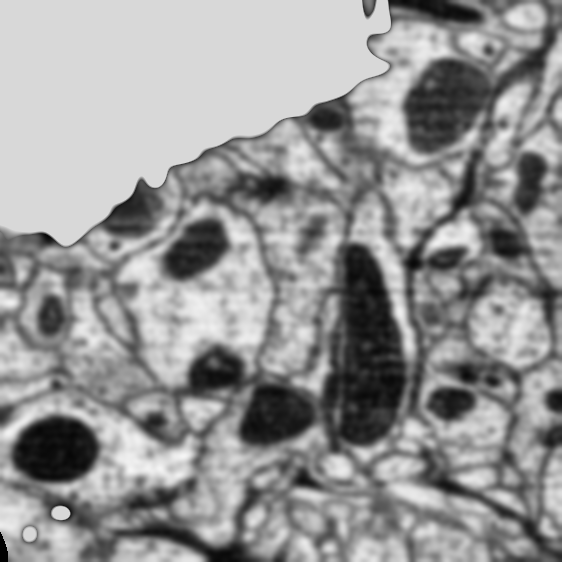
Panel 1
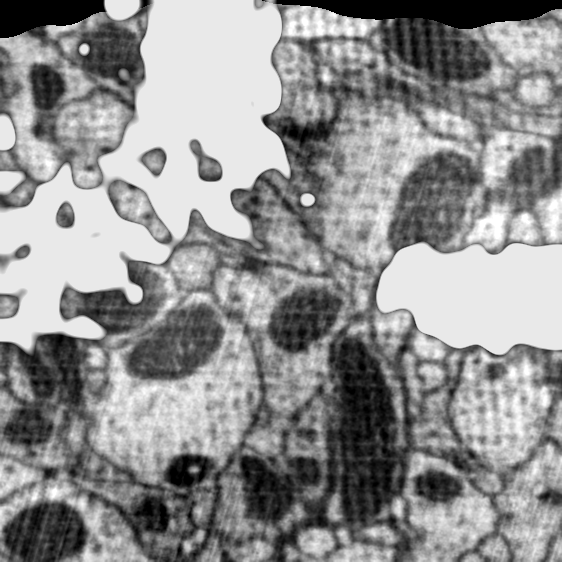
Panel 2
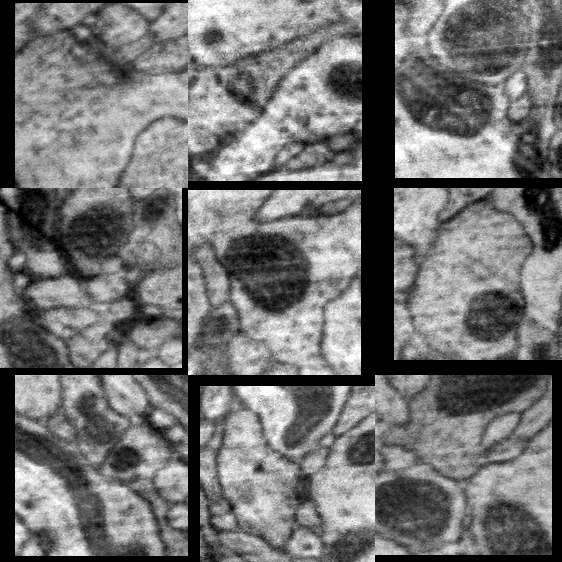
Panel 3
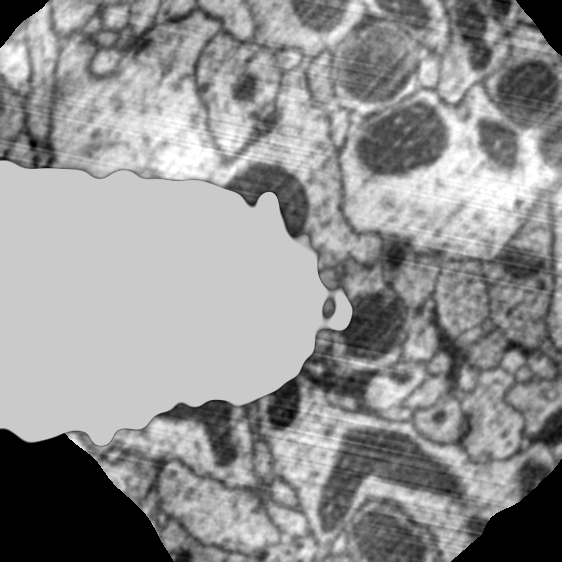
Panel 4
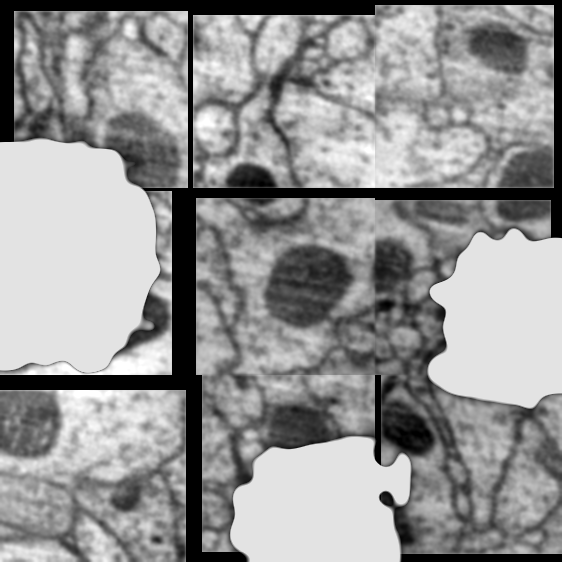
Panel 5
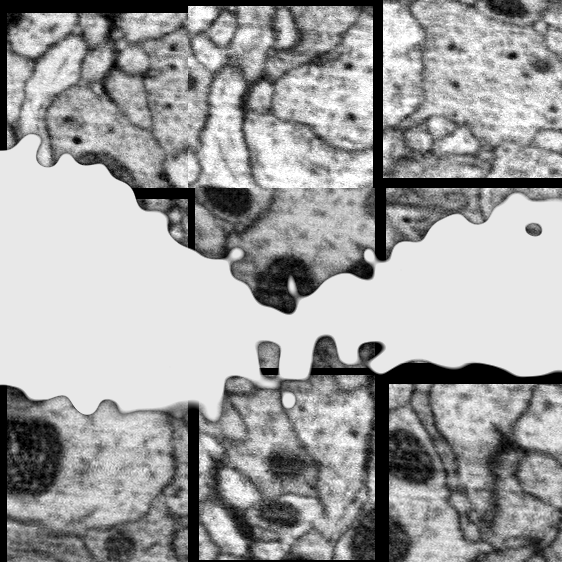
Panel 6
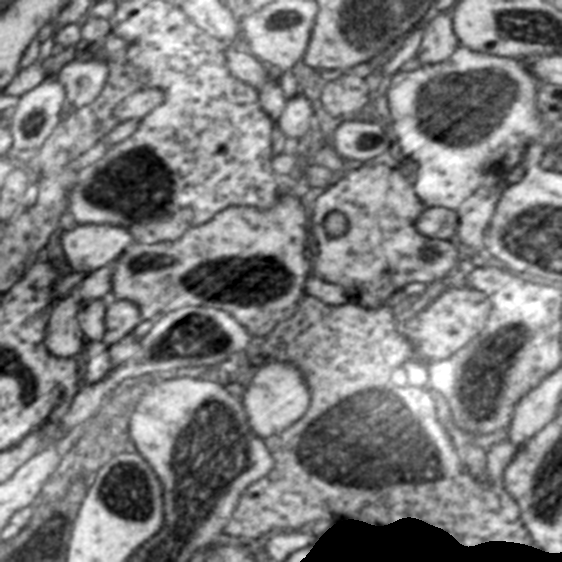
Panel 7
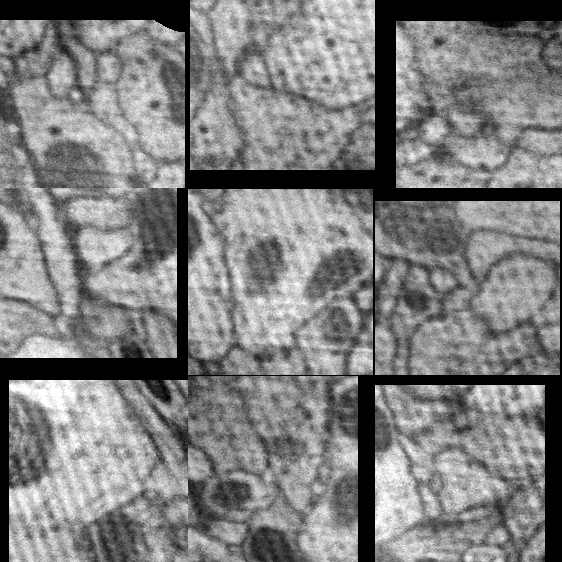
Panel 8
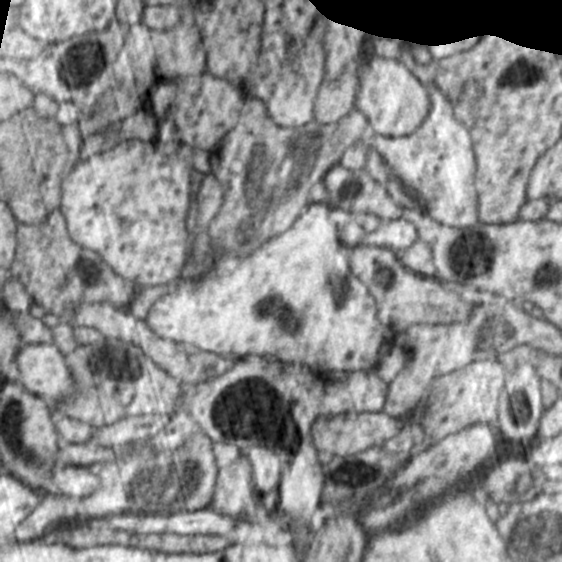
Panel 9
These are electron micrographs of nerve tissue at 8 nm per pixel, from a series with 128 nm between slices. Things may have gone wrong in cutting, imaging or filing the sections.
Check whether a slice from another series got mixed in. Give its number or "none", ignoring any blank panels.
7

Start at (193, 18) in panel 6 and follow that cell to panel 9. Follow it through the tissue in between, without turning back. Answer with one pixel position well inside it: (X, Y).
(43, 368)

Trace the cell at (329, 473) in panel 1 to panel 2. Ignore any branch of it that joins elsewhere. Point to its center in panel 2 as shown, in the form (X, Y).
(316, 541)

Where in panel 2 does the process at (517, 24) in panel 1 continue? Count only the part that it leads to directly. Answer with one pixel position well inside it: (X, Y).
(537, 90)

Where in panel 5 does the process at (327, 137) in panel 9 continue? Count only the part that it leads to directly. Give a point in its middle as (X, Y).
(454, 216)

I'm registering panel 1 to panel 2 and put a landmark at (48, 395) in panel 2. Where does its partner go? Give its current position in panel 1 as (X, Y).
(55, 311)

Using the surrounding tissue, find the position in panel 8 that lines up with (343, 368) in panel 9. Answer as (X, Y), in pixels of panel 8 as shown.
(233, 316)

